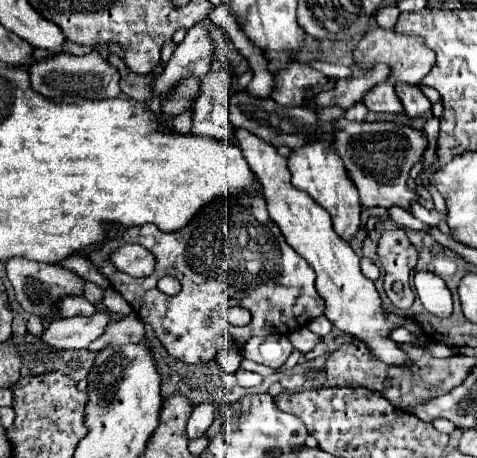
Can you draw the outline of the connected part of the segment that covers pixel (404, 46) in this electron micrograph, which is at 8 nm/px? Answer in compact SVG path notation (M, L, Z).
M375 27L371 31L365 33L365 37L359 41L357 49L355 49L355 63L359 63L361 67L373 67L377 63L385 63L391 67L391 81L405 81L411 85L417 85L435 65L435 53L429 51L423 43L423 39L415 37L415 35L399 35L393 29L381 29Z

